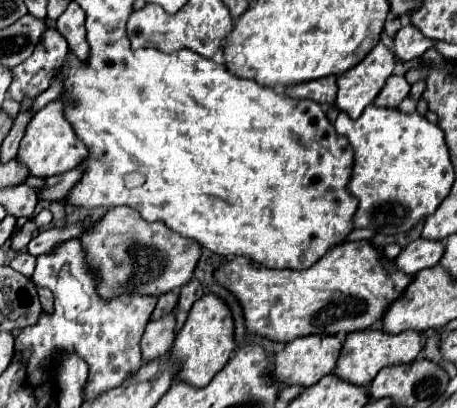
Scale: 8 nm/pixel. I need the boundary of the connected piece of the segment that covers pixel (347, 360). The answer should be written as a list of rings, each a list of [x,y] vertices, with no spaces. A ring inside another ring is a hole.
[[[369,327],[363,331],[355,331],[349,333],[347,339],[343,341],[337,365],[335,365],[335,375],[347,383],[359,385],[359,387],[367,387],[371,383],[371,379],[383,369],[383,367],[391,367],[391,365],[405,365],[411,363],[421,351],[421,337],[417,331],[407,331],[407,333],[399,333],[399,335],[387,335],[385,331],[377,329],[377,327]]]

